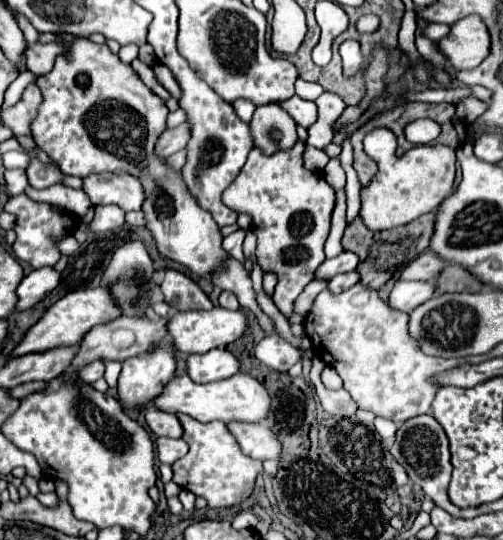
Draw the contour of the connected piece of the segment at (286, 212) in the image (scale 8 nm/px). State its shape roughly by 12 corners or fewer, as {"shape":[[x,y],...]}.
{"shape":[[305,141],[253,149],[223,203],[253,217],[257,261],[293,301],[325,261],[335,195]]}

